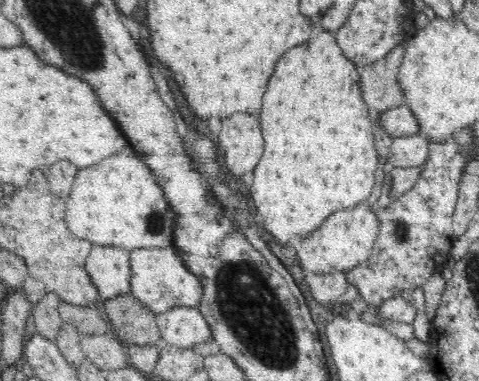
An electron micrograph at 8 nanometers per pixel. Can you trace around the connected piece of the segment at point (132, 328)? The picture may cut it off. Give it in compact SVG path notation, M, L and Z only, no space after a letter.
M125 293L124 295L101 301L103 301L105 314L109 318L109 330L125 345L155 345L155 342L161 339L161 331L157 326L157 319L155 319L156 314L133 295Z

